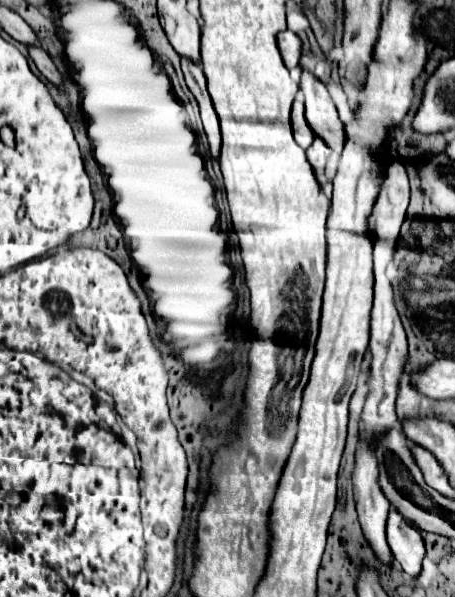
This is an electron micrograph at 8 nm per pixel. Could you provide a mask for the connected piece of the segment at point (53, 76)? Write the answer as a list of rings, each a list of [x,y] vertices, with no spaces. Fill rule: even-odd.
[[[27,46],[27,50],[29,50],[29,56],[31,56],[31,60],[35,62],[37,70],[39,70],[49,82],[53,82],[55,86],[61,88],[61,86],[63,86],[61,74],[57,72],[57,68],[55,68],[55,64],[51,62],[49,54],[47,54],[43,48],[39,48],[39,46]]]

